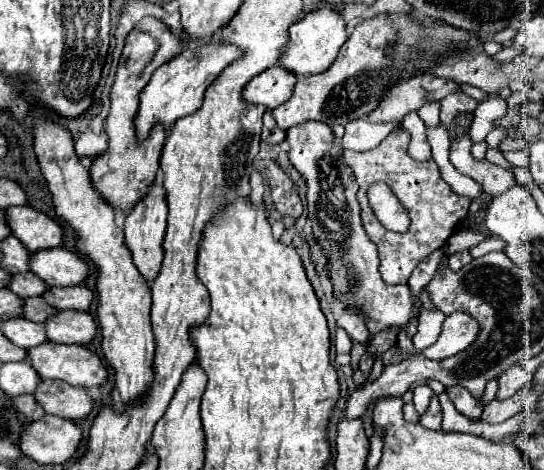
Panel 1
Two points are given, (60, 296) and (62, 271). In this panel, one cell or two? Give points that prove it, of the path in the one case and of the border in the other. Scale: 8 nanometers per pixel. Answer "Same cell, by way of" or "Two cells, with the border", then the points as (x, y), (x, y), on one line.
Two cells, with the border (49, 288), (55, 286), (69, 287), (72, 285), (83, 283)

